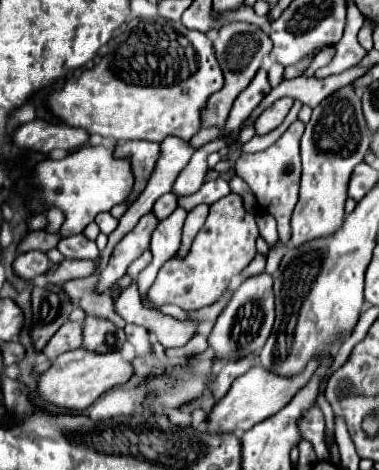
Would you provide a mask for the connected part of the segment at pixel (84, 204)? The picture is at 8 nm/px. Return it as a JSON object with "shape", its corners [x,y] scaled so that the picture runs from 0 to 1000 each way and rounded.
{"shape":[[[219,311],[182,323],[161,340],[113,340],[108,349],[98,349],[77,383],[87,391],[103,391],[119,443],[150,438],[166,447],[172,472],[161,481],[161,498],[193,502],[214,498],[261,451],[293,447],[303,434],[335,426],[351,396],[351,366],[335,340],[298,336],[298,319],[282,319],[272,311]]]}

